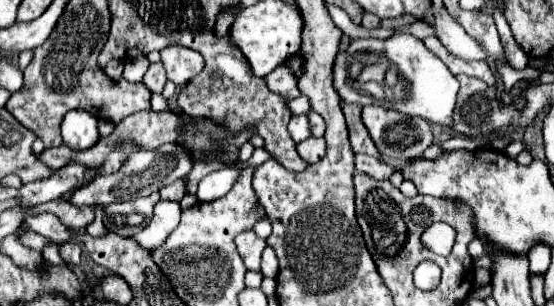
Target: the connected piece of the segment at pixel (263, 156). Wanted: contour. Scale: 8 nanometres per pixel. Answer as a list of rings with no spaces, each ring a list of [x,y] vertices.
[[[255,148],[252,157],[247,162],[238,162],[237,168],[243,169],[248,166],[257,167],[271,159],[271,155],[264,148]]]

